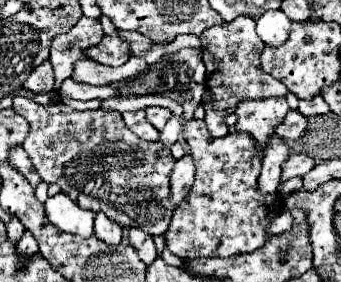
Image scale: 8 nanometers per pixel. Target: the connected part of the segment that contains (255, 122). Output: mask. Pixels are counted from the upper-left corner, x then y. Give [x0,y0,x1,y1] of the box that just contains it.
[237,97,289,145]

